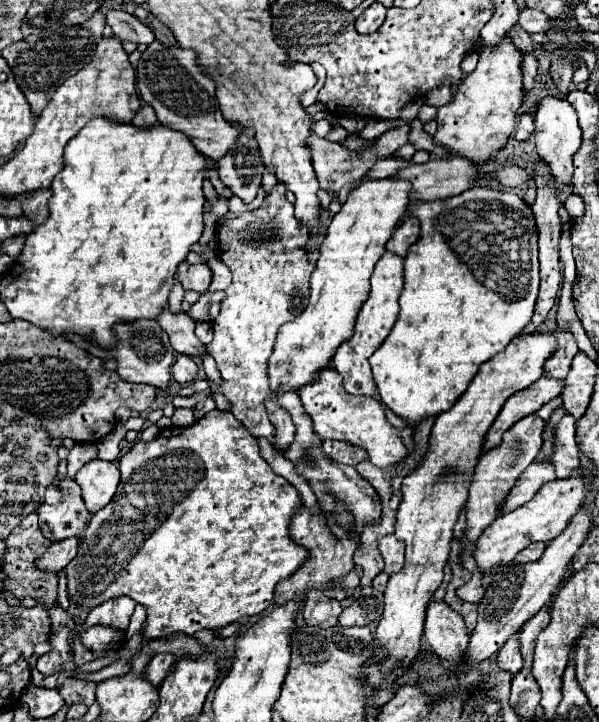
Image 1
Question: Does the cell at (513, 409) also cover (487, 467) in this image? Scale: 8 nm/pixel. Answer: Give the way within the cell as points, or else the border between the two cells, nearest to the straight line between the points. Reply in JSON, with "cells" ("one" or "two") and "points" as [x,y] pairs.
{"cells":"two","points":[[482,453],[487,453],[487,451],[498,447],[502,443],[503,435],[517,421],[523,420],[523,417],[527,417],[527,415],[536,414]]}

